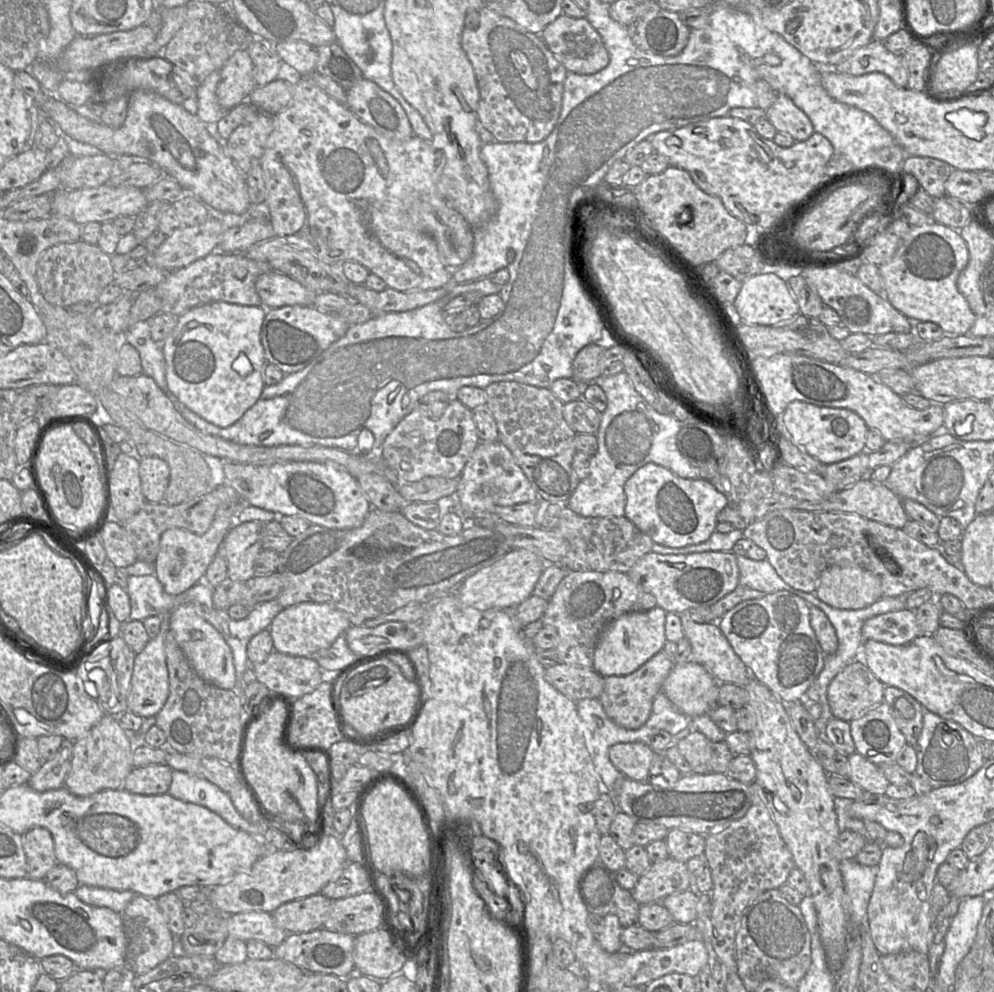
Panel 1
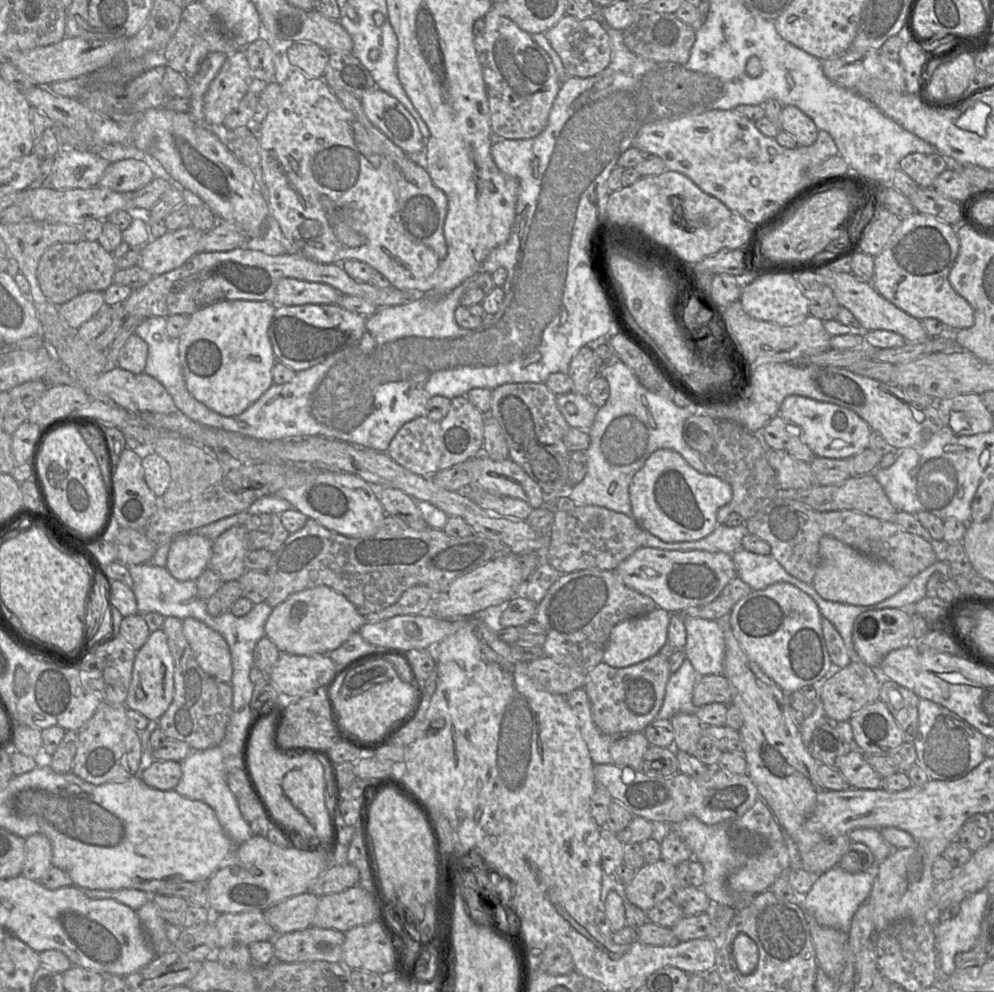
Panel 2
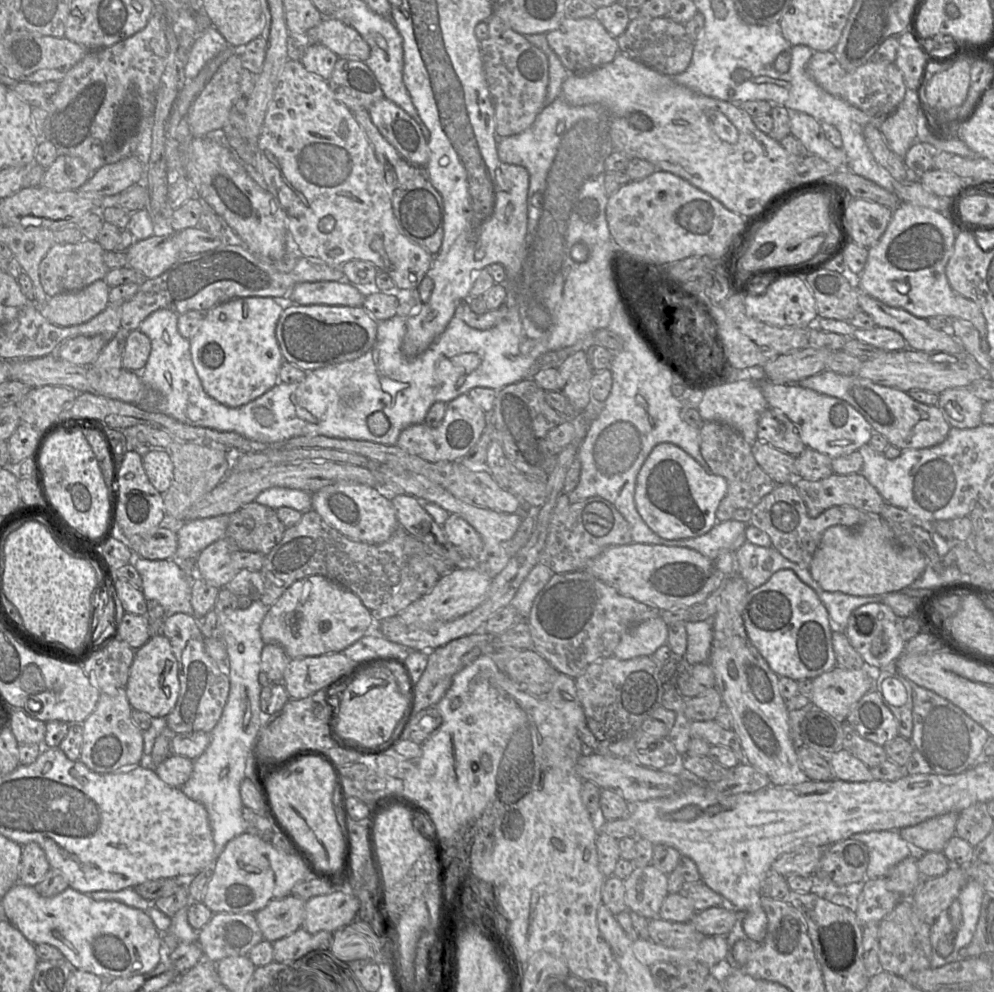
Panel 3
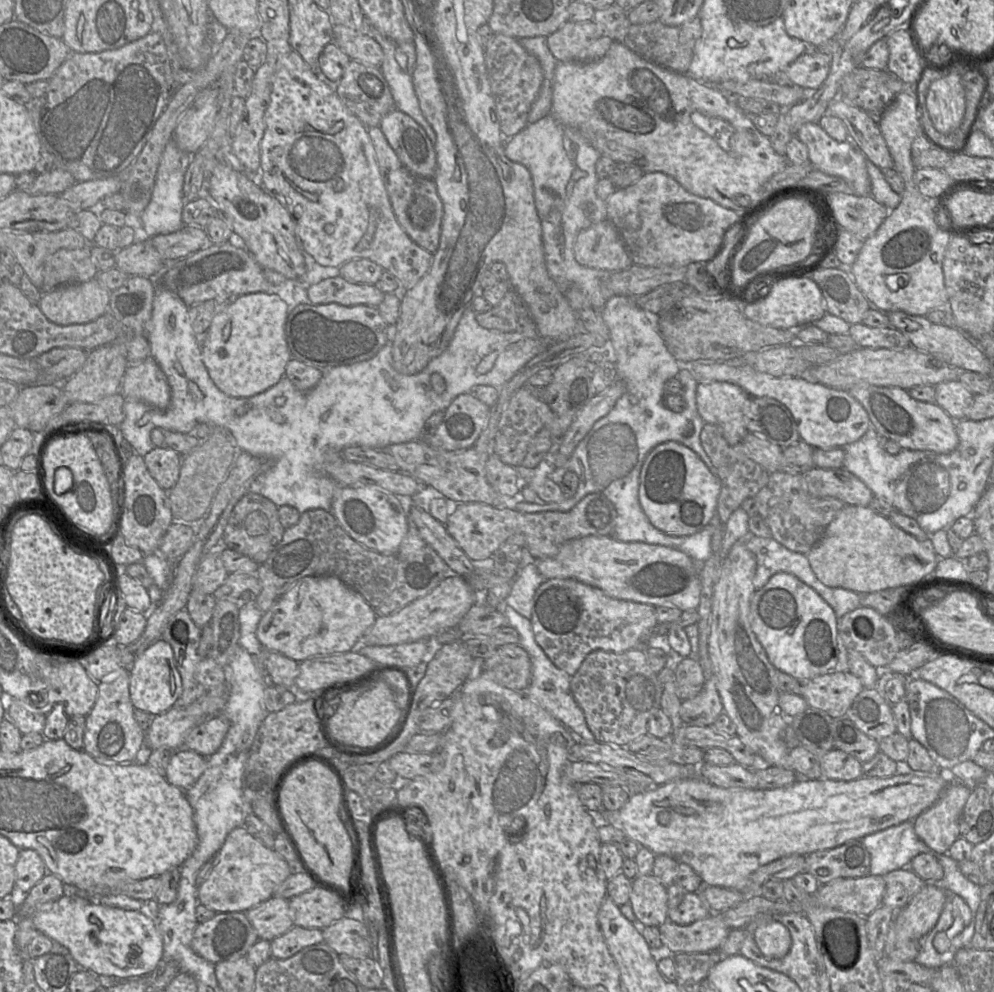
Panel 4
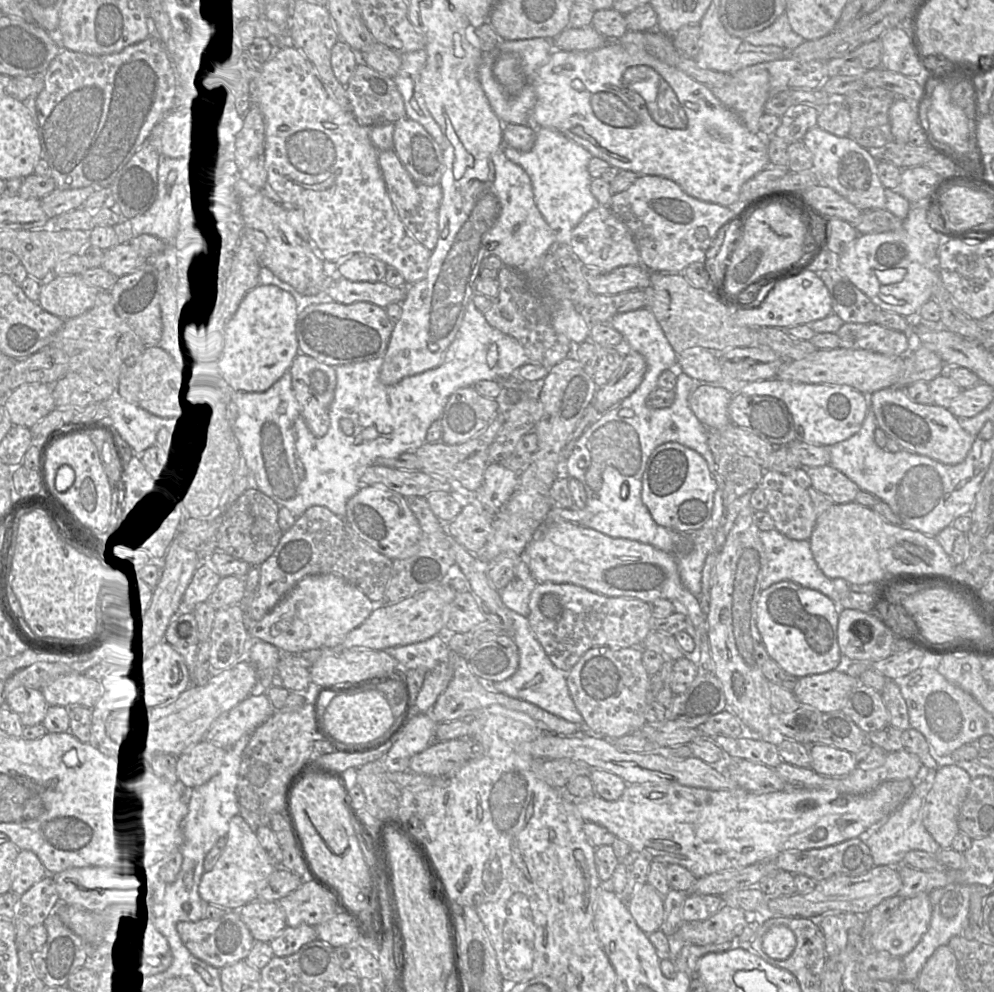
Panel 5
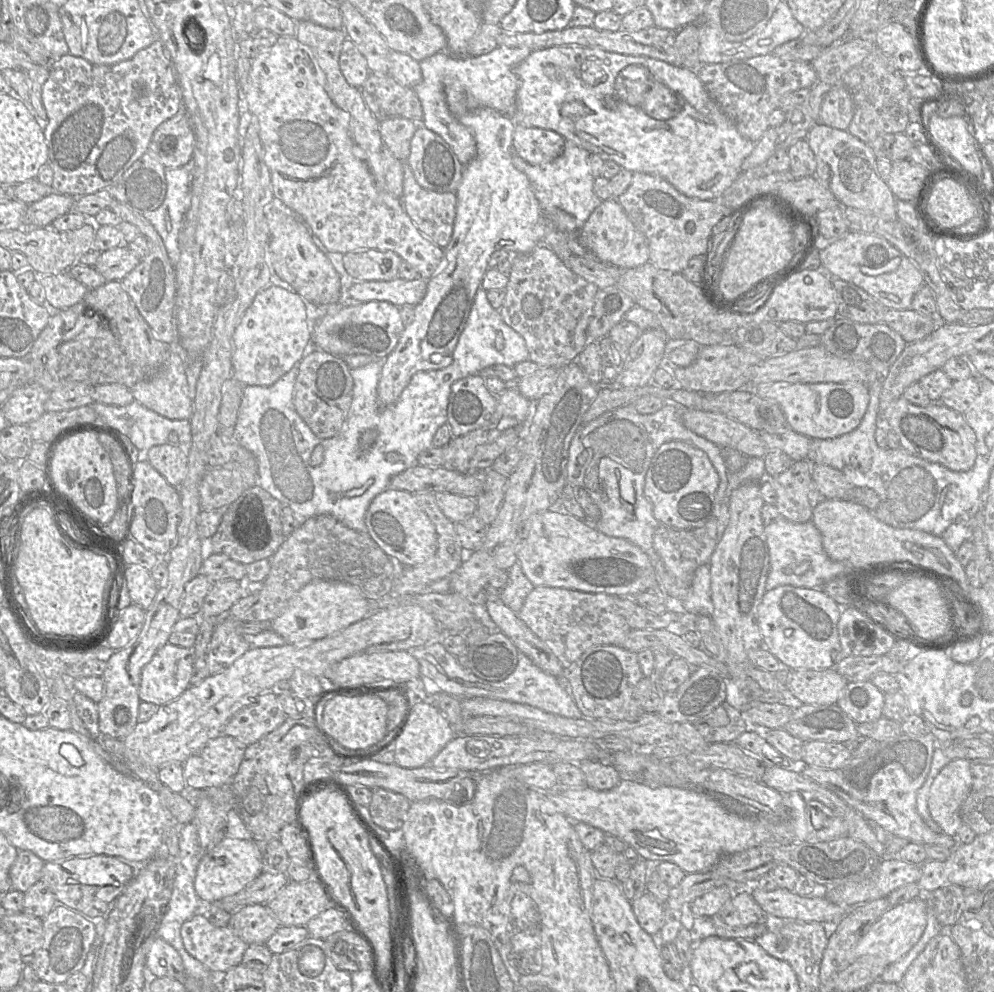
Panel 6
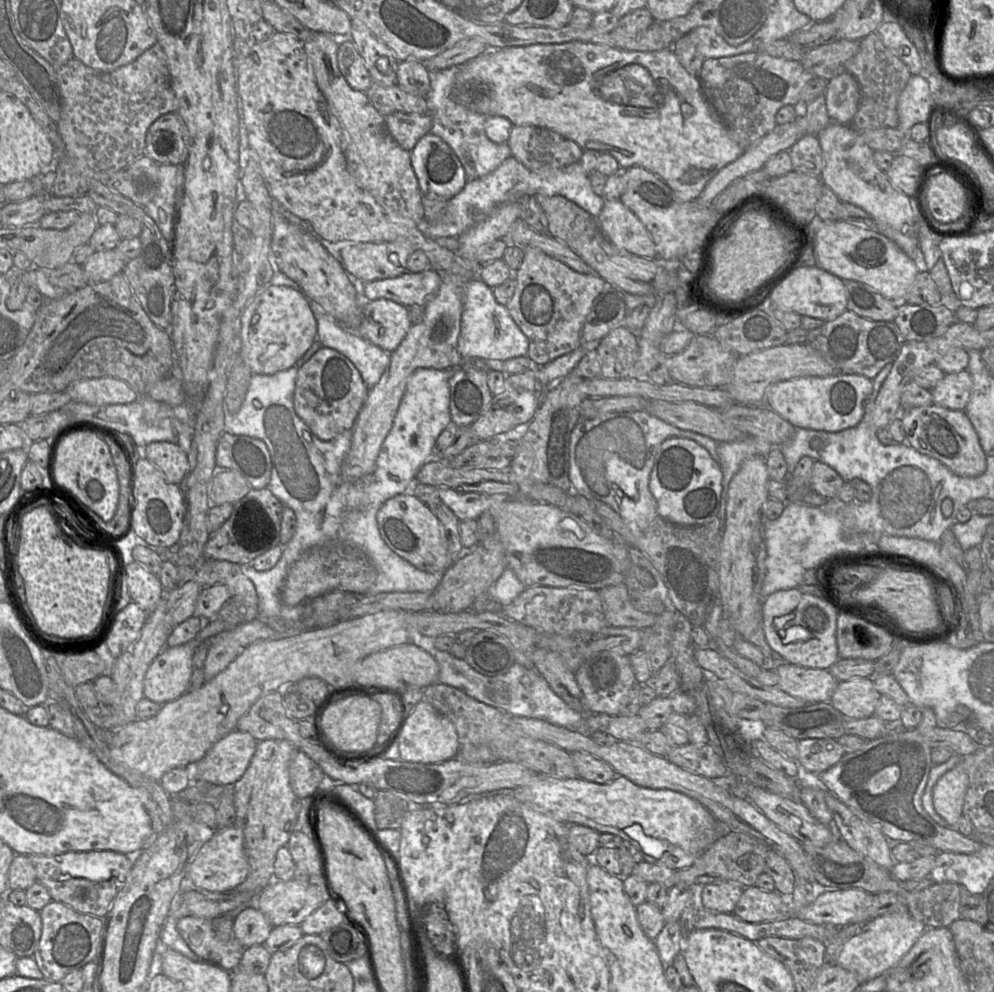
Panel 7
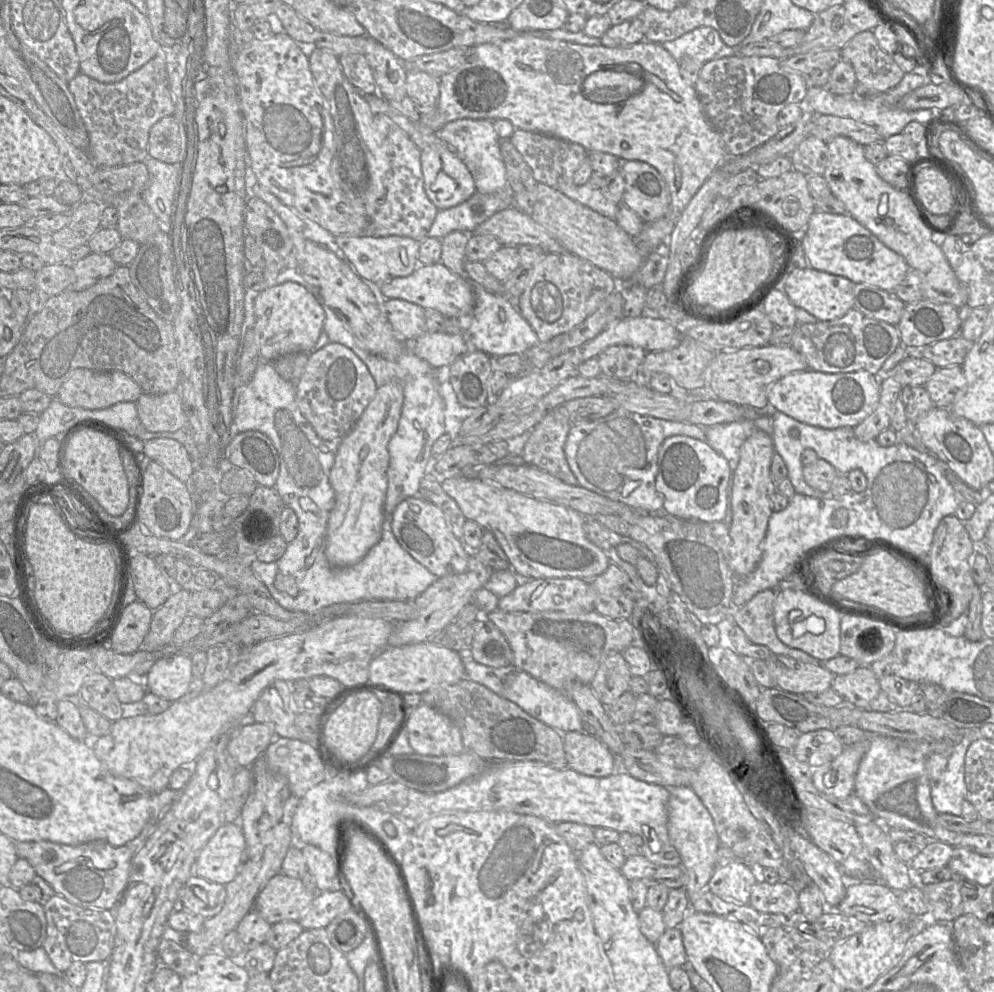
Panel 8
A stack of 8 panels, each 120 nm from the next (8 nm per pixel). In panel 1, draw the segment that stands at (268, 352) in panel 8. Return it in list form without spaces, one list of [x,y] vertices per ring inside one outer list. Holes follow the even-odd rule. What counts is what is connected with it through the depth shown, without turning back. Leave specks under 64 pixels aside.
[[[224,301],[202,304],[181,314],[174,330],[162,343],[170,392],[195,414],[220,428],[230,427],[240,420],[266,386],[263,374],[267,360],[260,340],[266,310]]]

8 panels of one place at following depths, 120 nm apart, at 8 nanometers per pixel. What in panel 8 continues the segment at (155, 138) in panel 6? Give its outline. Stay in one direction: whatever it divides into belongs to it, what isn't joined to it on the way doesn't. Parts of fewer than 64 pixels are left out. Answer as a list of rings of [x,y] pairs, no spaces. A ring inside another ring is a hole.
[[[174,116],[162,118],[150,129],[148,155],[168,164],[184,161],[186,134],[182,124]]]

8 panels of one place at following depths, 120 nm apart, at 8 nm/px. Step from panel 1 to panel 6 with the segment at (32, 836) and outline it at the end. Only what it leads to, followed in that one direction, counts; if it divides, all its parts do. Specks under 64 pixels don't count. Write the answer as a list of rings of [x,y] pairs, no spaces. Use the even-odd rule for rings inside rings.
[[[18,851],[17,858],[9,872],[12,889],[25,893],[42,878],[45,864],[39,856],[31,851]]]

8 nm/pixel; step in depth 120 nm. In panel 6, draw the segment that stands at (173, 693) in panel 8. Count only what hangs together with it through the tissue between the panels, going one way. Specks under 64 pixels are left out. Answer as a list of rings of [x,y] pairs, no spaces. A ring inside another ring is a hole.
[[[162,646],[142,669],[140,700],[161,706],[180,697],[190,686],[194,660],[193,647]]]

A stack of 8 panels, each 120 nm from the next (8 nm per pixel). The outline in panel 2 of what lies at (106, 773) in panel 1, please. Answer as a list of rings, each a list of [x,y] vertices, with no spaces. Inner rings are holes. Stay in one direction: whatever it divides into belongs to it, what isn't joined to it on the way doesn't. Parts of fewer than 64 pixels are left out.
[[[102,701],[93,716],[77,732],[78,747],[72,766],[74,775],[90,784],[102,785],[110,782],[123,783],[137,774],[142,757],[140,733],[129,724],[124,704],[110,705]]]

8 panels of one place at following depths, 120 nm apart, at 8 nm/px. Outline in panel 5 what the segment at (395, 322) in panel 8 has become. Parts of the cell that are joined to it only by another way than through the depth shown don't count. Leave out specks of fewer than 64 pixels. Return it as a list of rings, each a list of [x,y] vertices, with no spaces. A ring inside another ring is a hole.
[[[370,302],[309,305],[300,308],[296,322],[299,352],[332,367],[384,356],[393,329],[385,308]]]

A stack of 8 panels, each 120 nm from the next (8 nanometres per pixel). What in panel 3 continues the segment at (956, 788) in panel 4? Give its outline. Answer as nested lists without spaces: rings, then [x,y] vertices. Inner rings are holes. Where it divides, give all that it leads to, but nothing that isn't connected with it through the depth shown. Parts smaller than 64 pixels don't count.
[[[950,812],[899,830],[900,836],[915,848],[942,852],[956,832],[959,813]]]

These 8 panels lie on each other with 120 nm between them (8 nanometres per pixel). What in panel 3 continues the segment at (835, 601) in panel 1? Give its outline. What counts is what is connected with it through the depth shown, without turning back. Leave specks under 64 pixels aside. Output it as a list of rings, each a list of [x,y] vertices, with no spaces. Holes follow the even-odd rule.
[[[875,515],[859,527],[836,525],[827,528],[808,570],[814,581],[827,592],[872,597],[910,587],[926,565],[927,558],[917,547],[897,544],[890,524]]]

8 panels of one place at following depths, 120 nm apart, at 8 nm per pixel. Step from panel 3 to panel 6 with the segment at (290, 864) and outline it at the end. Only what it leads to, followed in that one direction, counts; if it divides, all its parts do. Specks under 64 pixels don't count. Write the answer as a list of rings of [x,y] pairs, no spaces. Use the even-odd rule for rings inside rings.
[[[233,808],[226,817],[224,839],[212,850],[208,850],[200,860],[194,880],[197,896],[205,903],[213,903],[242,890],[264,871],[264,854],[255,844],[250,831]]]

